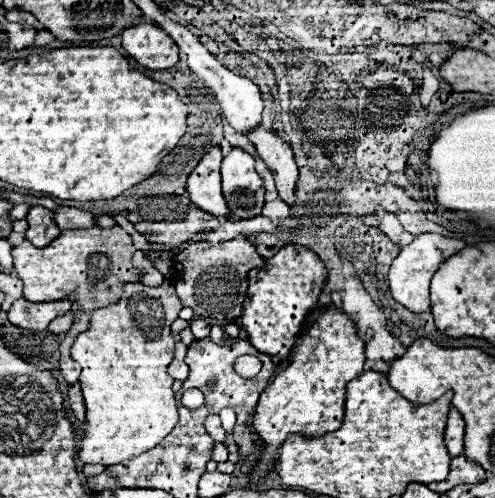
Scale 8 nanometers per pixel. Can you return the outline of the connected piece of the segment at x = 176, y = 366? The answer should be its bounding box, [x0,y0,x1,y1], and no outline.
[169,360,189,380]

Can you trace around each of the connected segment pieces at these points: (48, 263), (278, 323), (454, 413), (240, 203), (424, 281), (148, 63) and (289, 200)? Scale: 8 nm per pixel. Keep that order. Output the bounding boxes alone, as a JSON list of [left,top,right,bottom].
[[13,226,141,384],[241,244,327,360],[445,408,465,458],[221,148,265,220],[389,234,465,312],[121,22,179,70],[247,126,299,206]]

